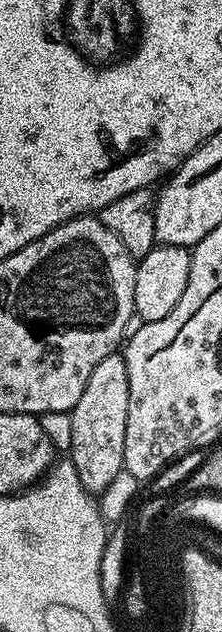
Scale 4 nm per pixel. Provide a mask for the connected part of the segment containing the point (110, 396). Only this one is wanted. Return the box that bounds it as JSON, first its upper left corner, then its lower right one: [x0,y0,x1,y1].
[67,353,129,493]

